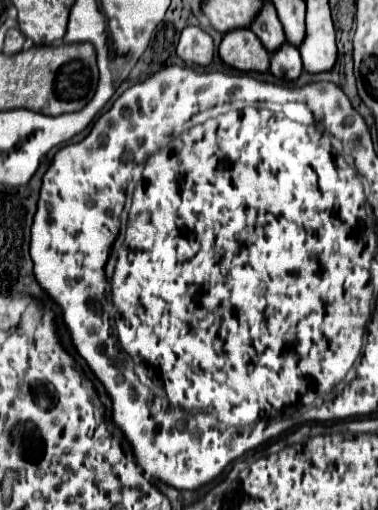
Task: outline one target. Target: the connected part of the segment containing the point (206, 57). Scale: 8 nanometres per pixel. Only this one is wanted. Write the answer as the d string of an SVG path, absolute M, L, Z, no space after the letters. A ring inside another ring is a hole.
M186 26L180 34L176 52L184 62L194 62L194 64L206 66L212 62L212 56L214 56L214 40L202 28Z

